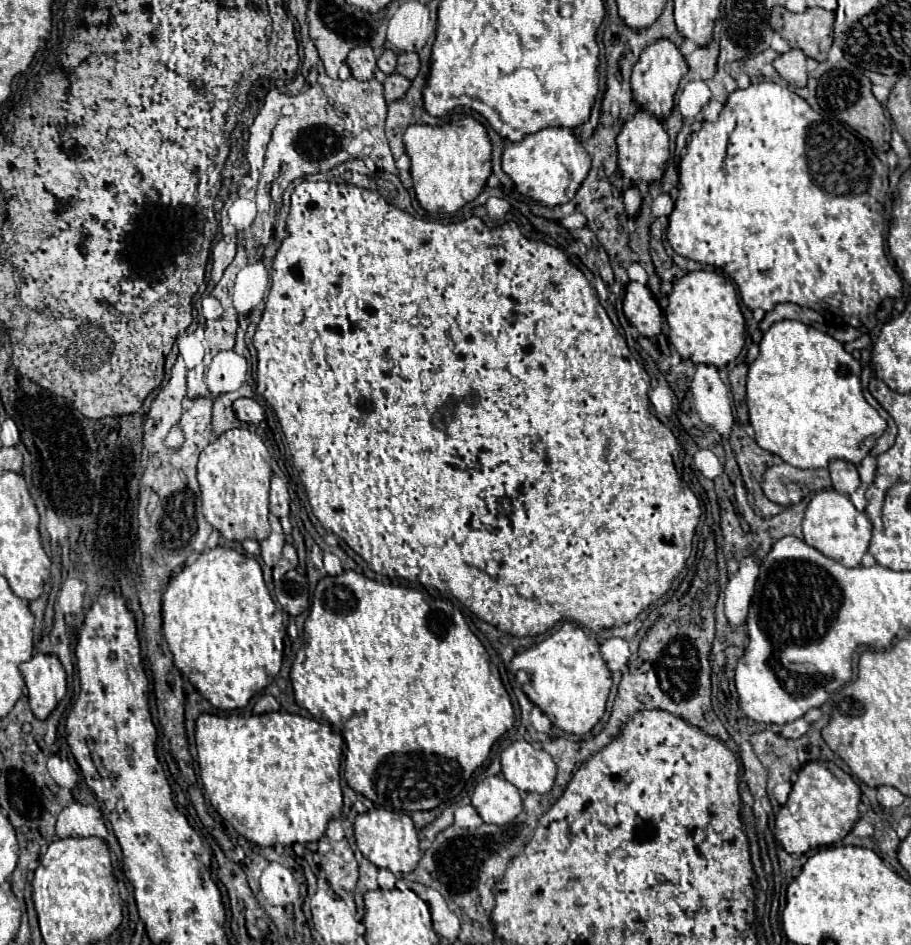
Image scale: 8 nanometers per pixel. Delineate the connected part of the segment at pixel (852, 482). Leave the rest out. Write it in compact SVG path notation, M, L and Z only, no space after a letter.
M831 461L829 473L833 481L833 489L845 495L851 495L859 487L859 473L857 467L849 461Z

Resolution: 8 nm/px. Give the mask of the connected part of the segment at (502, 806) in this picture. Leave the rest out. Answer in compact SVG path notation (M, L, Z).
M501 775L485 777L481 783L477 783L471 797L471 805L477 809L485 823L493 825L511 823L523 809L523 801L517 787Z

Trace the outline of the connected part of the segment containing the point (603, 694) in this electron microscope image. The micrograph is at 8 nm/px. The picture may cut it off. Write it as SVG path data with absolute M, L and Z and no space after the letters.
M565 621L559 631L517 655L511 669L518 671L516 679L527 697L551 719L557 729L565 733L585 735L605 713L611 689L611 671L601 659L597 639L587 635L577 623Z

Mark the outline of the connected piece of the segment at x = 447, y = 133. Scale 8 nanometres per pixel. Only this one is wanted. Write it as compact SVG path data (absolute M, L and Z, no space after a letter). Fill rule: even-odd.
M461 117L443 127L411 125L403 135L411 159L413 189L419 205L429 213L455 213L473 201L491 175L491 141L485 127L473 117Z

